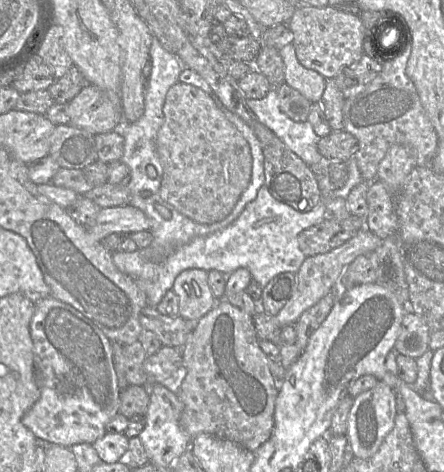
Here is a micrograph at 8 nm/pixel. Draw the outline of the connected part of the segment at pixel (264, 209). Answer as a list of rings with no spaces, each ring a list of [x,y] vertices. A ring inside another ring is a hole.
[[[263,185],[255,200],[247,204],[239,217],[223,230],[203,237],[196,237],[177,248],[162,260],[152,260],[144,250],[116,251],[113,262],[122,272],[131,276],[147,295],[147,305],[157,308],[167,291],[172,290],[177,276],[187,269],[217,270],[225,276],[238,268],[250,271],[252,279],[262,289],[281,273],[296,274],[306,259],[298,245],[299,234],[326,218],[326,206],[322,201],[311,211],[301,213],[276,200]]]

